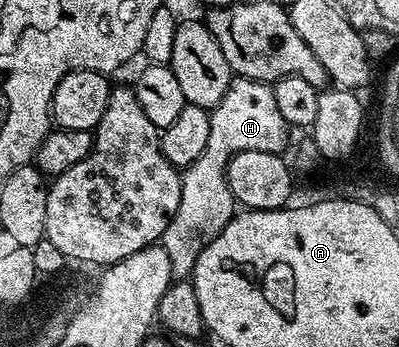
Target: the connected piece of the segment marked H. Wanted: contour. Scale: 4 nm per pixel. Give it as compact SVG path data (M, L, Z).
M233 76L226 95L210 113L210 139L206 151L183 170L182 199L178 211L170 219L166 231L160 236L159 246L170 255L173 278L191 278L198 263L198 255L219 235L234 216L233 210L224 209L226 201L226 174L234 155L242 151L270 151L283 154L288 145L290 126L282 119L282 111L274 99L272 85L249 77Z

